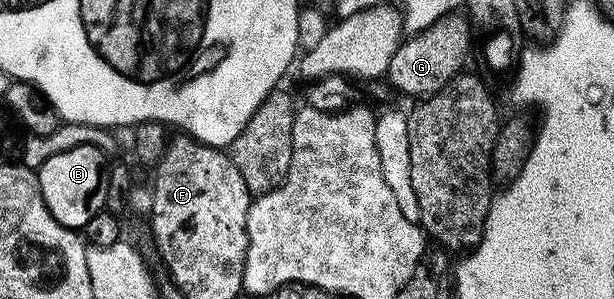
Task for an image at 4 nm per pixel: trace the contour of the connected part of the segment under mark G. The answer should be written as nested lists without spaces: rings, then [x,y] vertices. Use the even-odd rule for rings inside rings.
[[[459,17],[438,18],[429,28],[412,33],[399,43],[397,52],[393,52],[393,60],[389,60],[385,75],[392,91],[399,93],[400,90],[401,93],[408,94],[411,100],[422,100],[436,94],[445,83],[464,69],[463,61],[467,58],[471,38],[467,35],[468,19]]]

